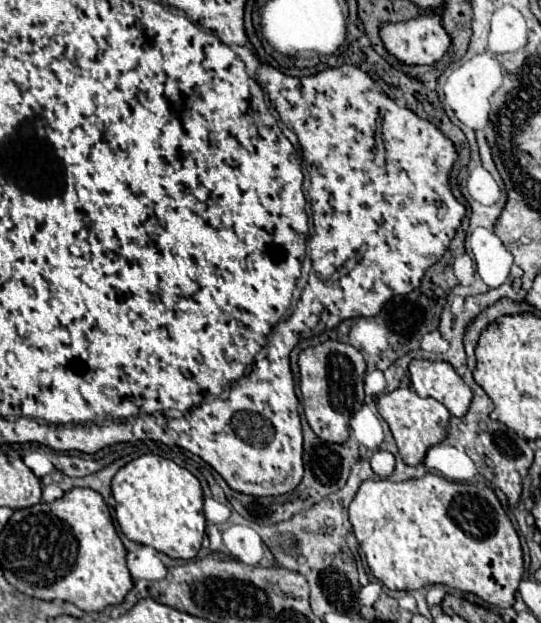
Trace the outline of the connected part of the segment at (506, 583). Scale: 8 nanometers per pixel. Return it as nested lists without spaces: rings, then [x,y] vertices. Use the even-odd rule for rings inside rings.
[[[432,473],[400,483],[370,479],[360,485],[350,503],[350,523],[372,575],[392,591],[414,591],[426,585],[444,583],[474,593],[496,607],[512,607],[516,601],[514,595],[524,573],[520,539],[498,497],[486,485],[456,483]]]

